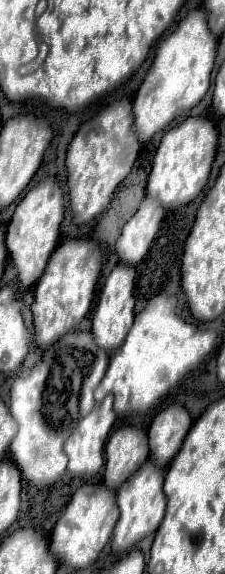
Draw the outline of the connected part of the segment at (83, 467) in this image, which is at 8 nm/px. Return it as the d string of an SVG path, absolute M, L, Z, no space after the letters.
M107 397L99 407L85 415L77 429L65 441L65 453L69 457L67 471L73 477L95 477L103 467L103 449L109 431L115 423L113 397Z

